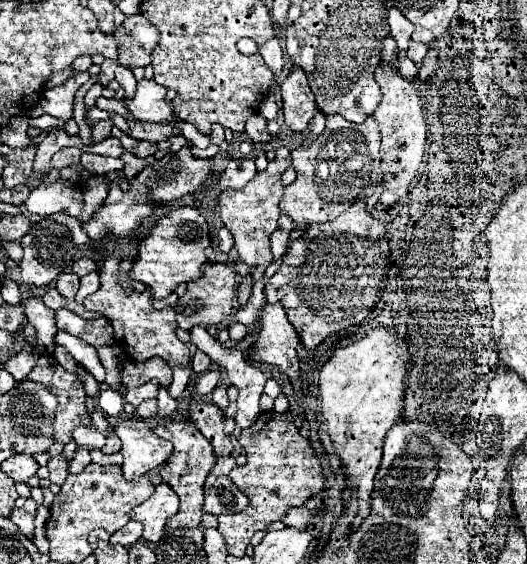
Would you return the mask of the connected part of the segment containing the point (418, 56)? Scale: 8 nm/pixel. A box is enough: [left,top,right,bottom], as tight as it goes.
[407,42,427,64]

